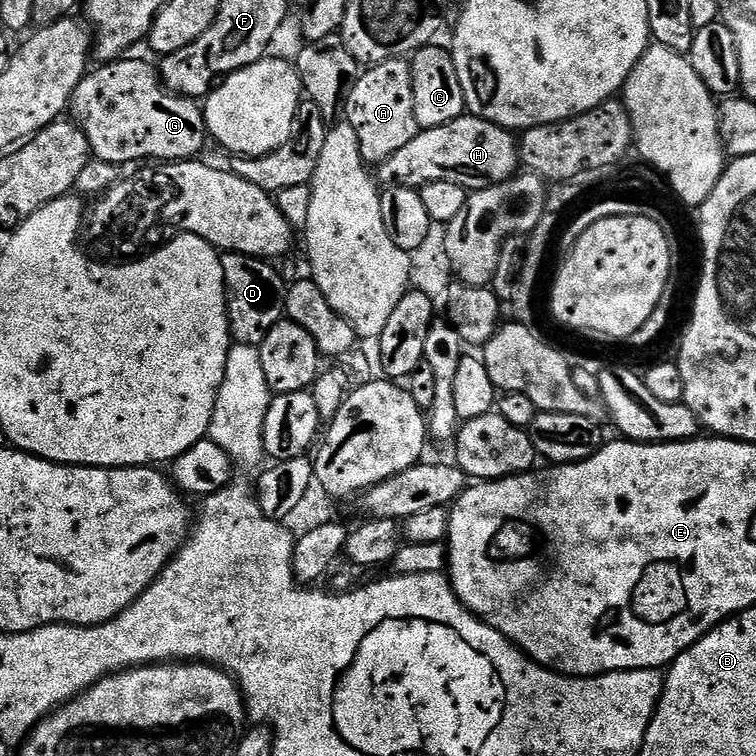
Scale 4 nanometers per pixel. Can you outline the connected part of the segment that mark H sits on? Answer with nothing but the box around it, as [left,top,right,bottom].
[378,114,521,190]

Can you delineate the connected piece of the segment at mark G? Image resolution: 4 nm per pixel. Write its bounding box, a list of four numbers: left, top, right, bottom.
[70,58,206,164]

